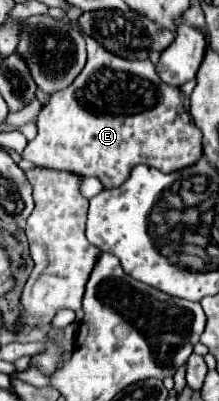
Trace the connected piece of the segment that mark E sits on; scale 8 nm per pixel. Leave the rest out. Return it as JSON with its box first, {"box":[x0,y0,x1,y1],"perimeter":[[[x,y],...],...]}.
{"box":[23,38,203,188],"perimeter":[[[87,38],[87,64],[77,80],[51,96],[49,104],[41,110],[37,120],[37,136],[23,150],[23,158],[53,170],[65,170],[81,176],[95,176],[105,188],[117,188],[129,178],[129,170],[137,164],[153,166],[161,172],[177,172],[193,166],[203,158],[201,130],[191,120],[189,96],[179,86],[165,84],[151,60],[127,62],[109,54],[101,44]]]}

